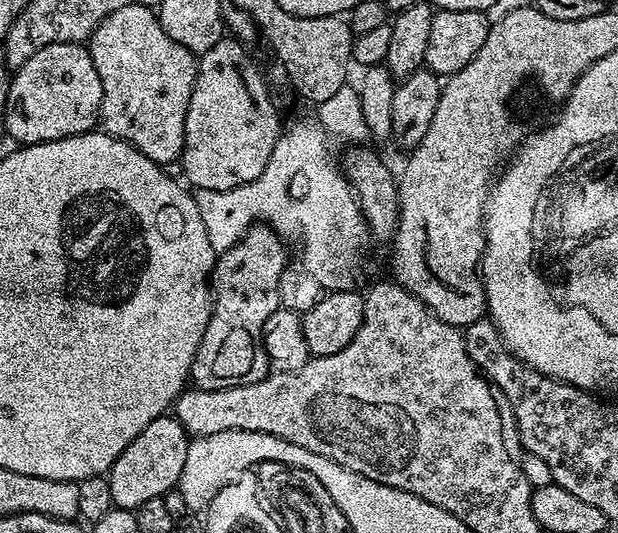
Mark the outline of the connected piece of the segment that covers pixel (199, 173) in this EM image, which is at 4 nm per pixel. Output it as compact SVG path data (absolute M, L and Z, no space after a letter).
M224 38L217 42L217 46L198 57L193 94L189 98L189 110L185 114L185 138L181 157L183 172L188 180L186 183L192 189L204 188L218 192L233 190L261 178L281 135L279 112L271 101L271 92L263 81L263 72L246 51L250 52L240 41Z

